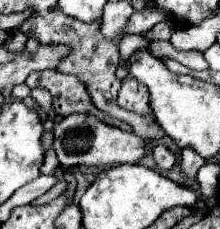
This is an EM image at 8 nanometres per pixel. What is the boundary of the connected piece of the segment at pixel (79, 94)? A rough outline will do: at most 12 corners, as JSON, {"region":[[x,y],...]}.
{"region":[[57,70],[33,72],[25,84],[47,88],[55,112],[89,112],[105,124],[129,130],[129,124],[91,106],[85,86]]}

